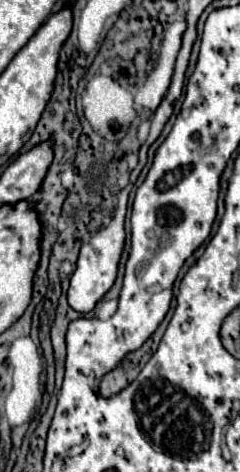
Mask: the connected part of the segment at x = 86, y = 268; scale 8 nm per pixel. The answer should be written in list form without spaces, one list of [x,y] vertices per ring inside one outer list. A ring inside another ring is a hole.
[[[132,184],[128,188],[124,188],[118,196],[118,204],[116,204],[116,216],[110,220],[110,224],[106,228],[102,228],[100,232],[96,232],[90,242],[82,244],[80,248],[80,258],[76,264],[76,270],[70,278],[70,288],[68,288],[68,304],[80,312],[86,314],[90,310],[94,310],[94,306],[104,298],[104,294],[112,288],[116,274],[118,274],[118,264],[124,252],[124,216],[126,216],[126,202],[128,202],[128,194],[132,190]]]

